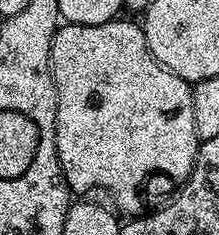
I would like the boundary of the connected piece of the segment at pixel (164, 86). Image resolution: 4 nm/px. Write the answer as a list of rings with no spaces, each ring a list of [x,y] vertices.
[[[125,17],[111,19],[104,25],[76,25],[66,23],[59,26],[54,34],[52,49],[50,50],[50,72],[56,85],[58,94],[58,108],[56,109],[56,149],[58,160],[62,166],[62,176],[66,178],[66,185],[71,192],[90,191],[93,187],[103,187],[114,198],[113,206],[123,216],[137,217],[151,209],[157,209],[167,202],[186,182],[192,173],[194,163],[198,160],[200,140],[196,133],[196,121],[192,121],[192,86],[176,73],[172,73],[148,49],[146,33],[137,22],[129,23]]]

